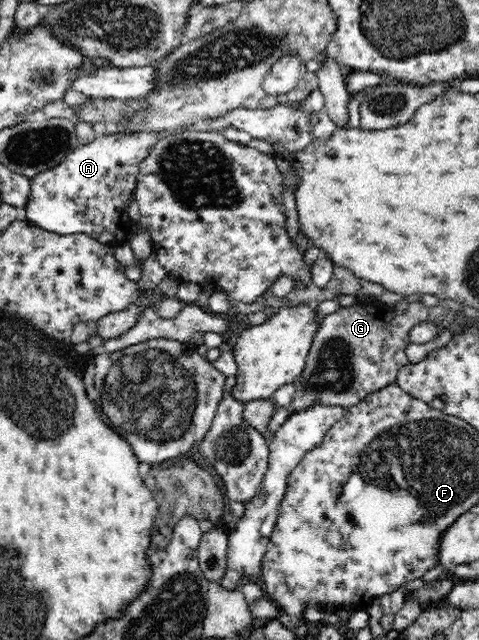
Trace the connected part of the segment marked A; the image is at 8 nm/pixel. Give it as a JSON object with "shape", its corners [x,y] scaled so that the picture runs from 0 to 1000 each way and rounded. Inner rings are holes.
{"shape":[[[372,203],[200,213],[192,222],[157,231],[121,259],[67,277],[67,300],[46,339],[123,367],[188,367],[219,384],[271,378],[278,352],[263,331],[286,292],[292,256],[330,219],[363,206]]]}

